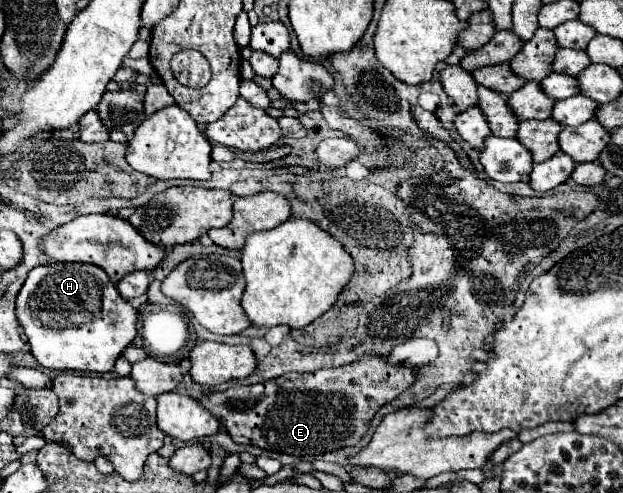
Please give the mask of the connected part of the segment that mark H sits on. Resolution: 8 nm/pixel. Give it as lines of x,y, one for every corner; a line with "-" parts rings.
81,262
33,268
17,294
17,320
27,334
31,354
43,368
49,370
83,370
101,374
111,372
115,360
137,336
137,310
121,298
115,284
99,266

